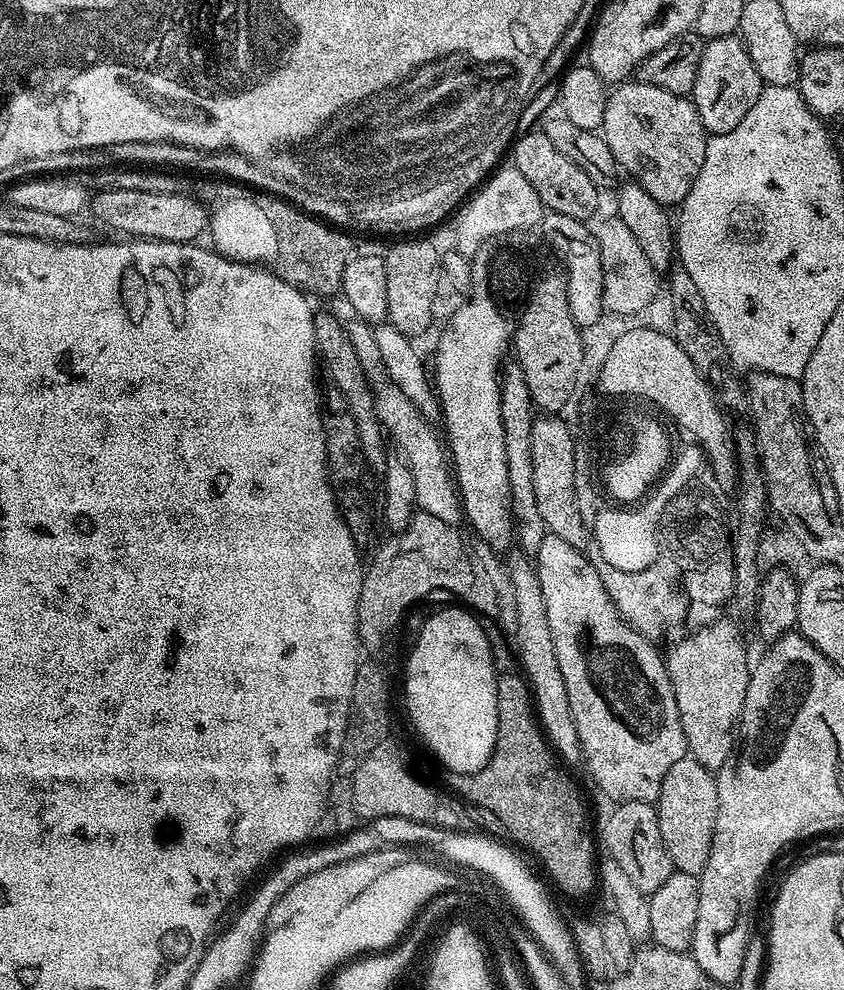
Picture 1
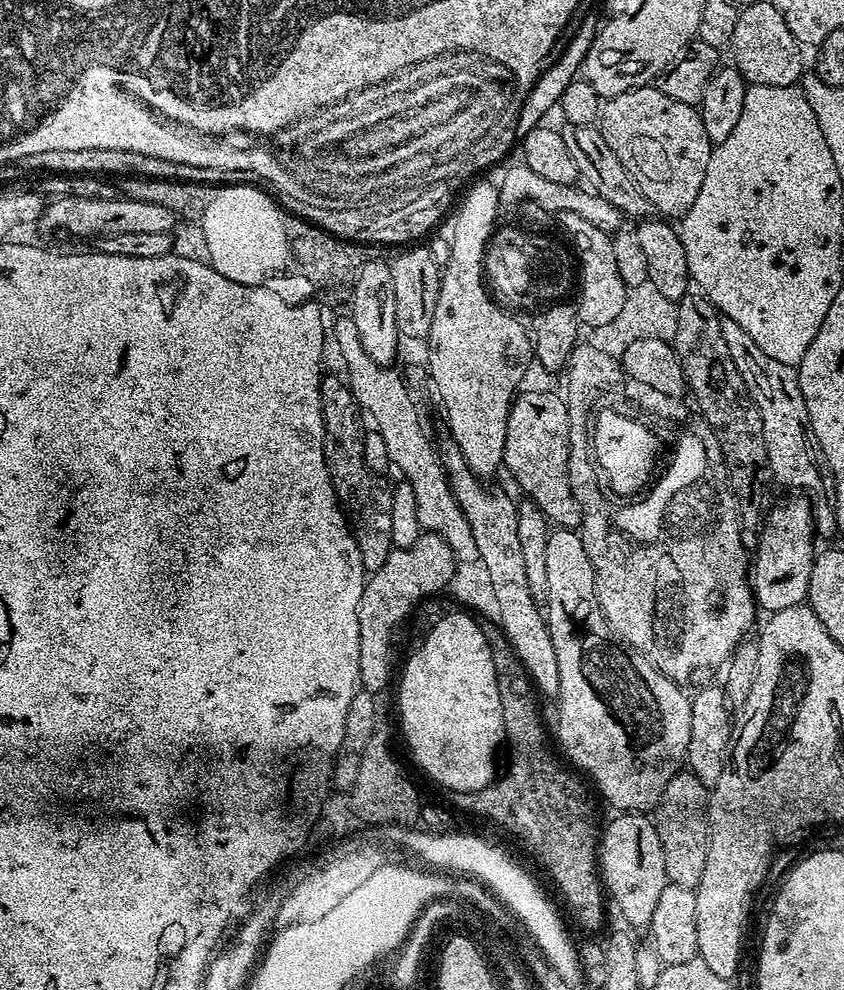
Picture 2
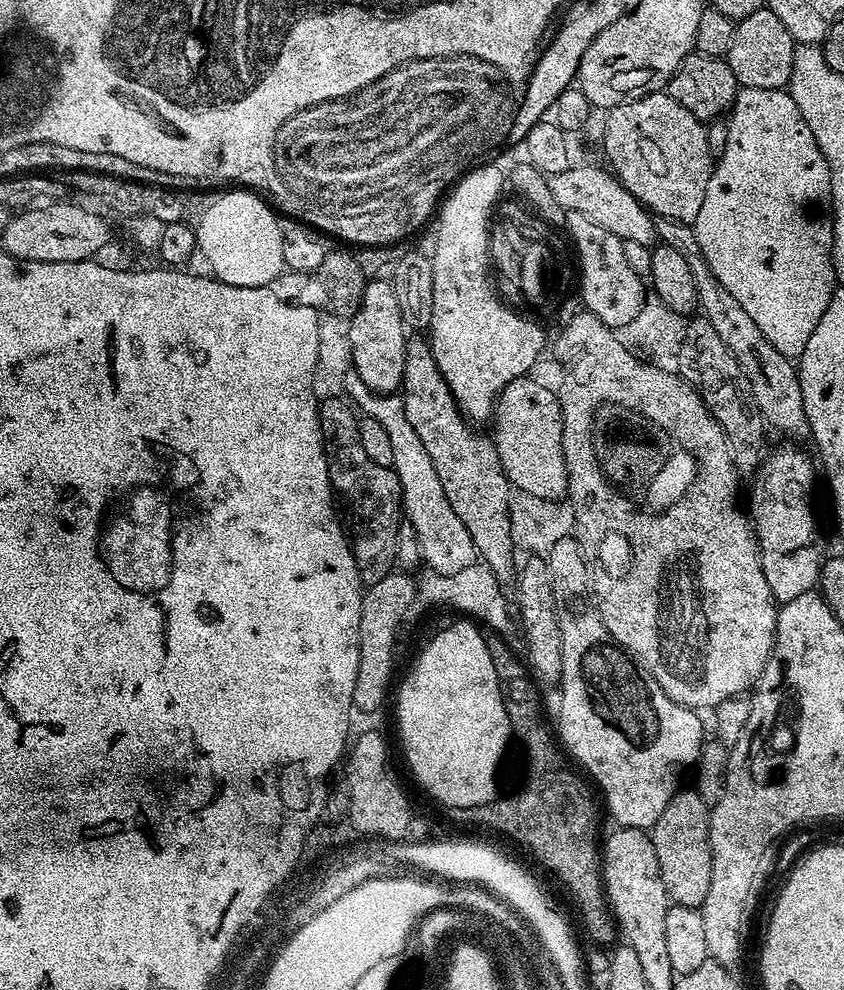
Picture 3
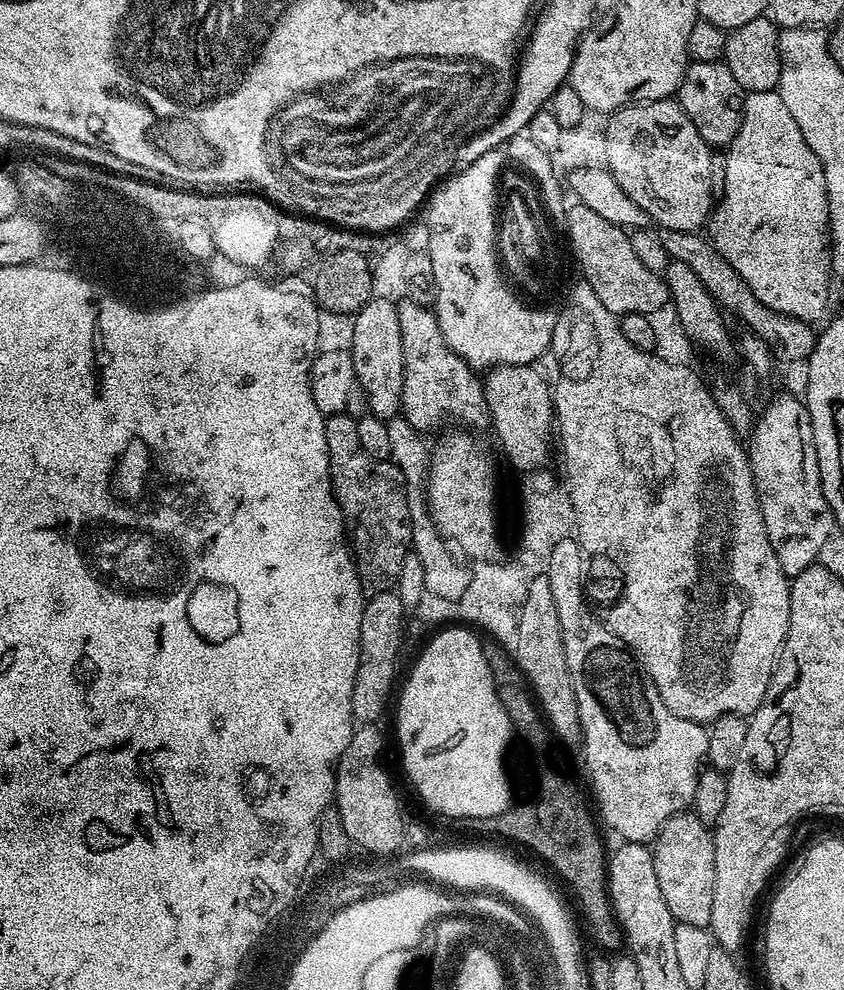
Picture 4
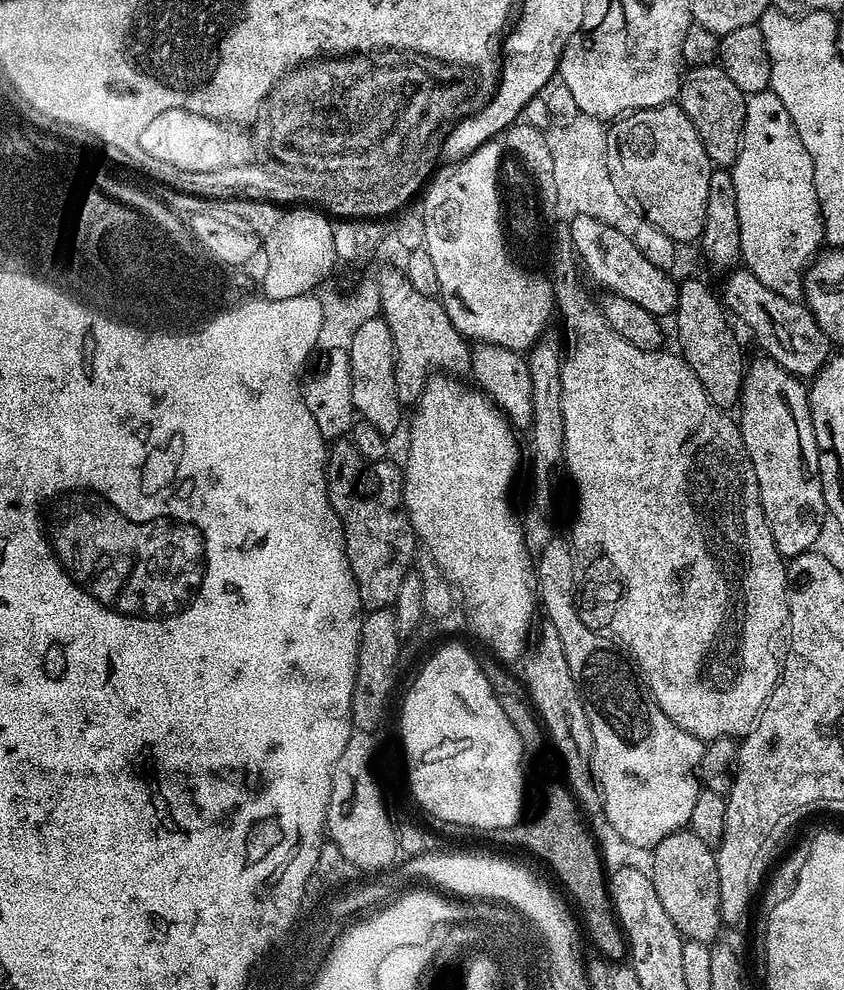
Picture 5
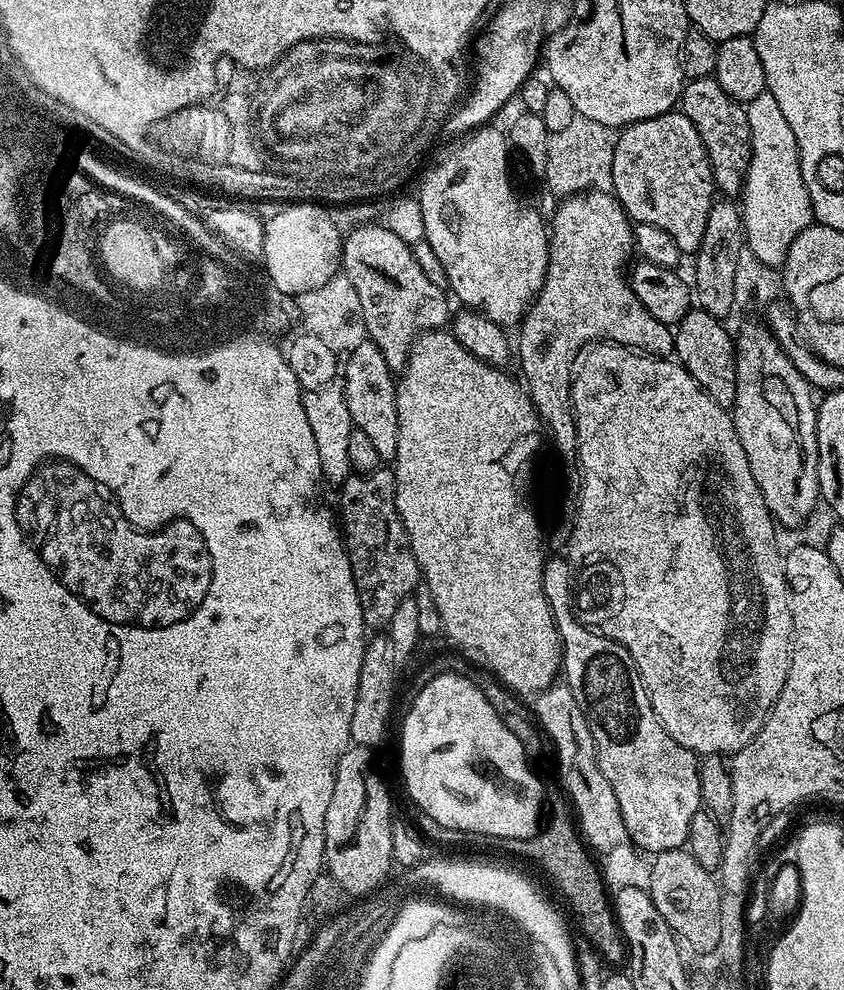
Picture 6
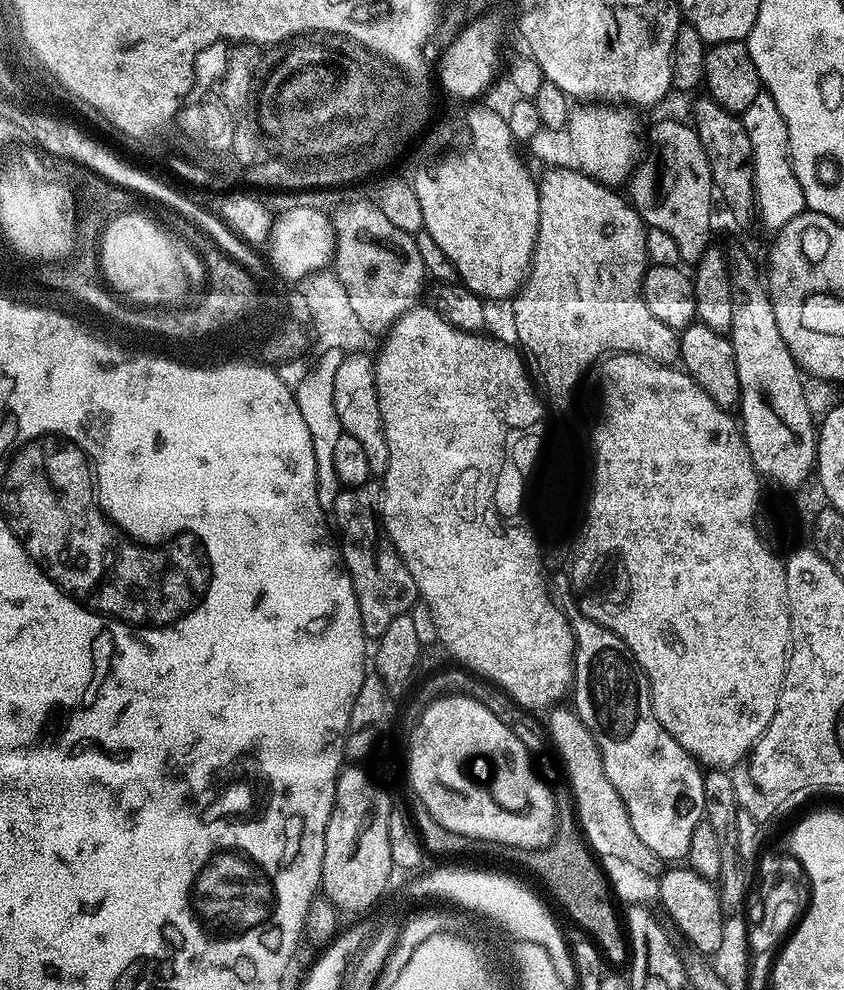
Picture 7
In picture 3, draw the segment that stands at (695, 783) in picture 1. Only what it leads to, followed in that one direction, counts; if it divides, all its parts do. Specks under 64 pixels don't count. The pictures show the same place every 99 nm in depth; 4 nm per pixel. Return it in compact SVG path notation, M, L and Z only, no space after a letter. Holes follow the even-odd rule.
M680 790L650 829L662 886L668 892L669 901L673 905L699 909L706 902L706 894L710 894L714 866L712 843L708 833L709 823L710 805L695 790Z

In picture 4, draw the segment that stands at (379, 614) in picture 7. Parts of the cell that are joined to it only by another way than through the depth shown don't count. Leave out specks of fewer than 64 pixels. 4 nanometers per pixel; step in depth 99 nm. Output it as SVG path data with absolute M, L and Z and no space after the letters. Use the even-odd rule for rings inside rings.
M347 411L334 412L324 421L332 496L350 533L352 563L356 565L360 587L368 594L386 592L395 589L402 564L412 548L410 500L404 497L406 481L391 459L375 460L362 448L357 417L348 415Z

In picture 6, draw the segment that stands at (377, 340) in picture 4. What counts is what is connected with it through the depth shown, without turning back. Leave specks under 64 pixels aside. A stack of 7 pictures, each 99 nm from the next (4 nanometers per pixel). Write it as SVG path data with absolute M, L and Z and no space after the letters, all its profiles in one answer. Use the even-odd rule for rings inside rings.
M364 339L347 353L342 364L344 381L344 401L346 410L350 410L354 428L361 431L374 442L381 461L392 462L398 450L398 410L396 409L396 380L390 366L386 366L386 358L382 358L382 350L370 339Z

